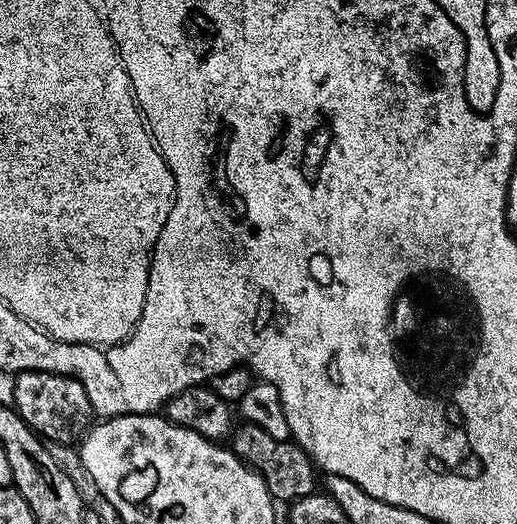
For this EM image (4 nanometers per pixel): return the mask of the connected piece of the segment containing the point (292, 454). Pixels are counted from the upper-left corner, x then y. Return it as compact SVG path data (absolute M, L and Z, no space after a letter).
M240 424L233 429L230 435L230 449L232 453L238 455L241 462L245 462L251 470L255 470L262 476L266 488L277 503L291 504L297 498L310 496L317 489L317 467L309 458L308 453L301 446L297 446L295 441L274 440L274 436L262 432L262 428Z

